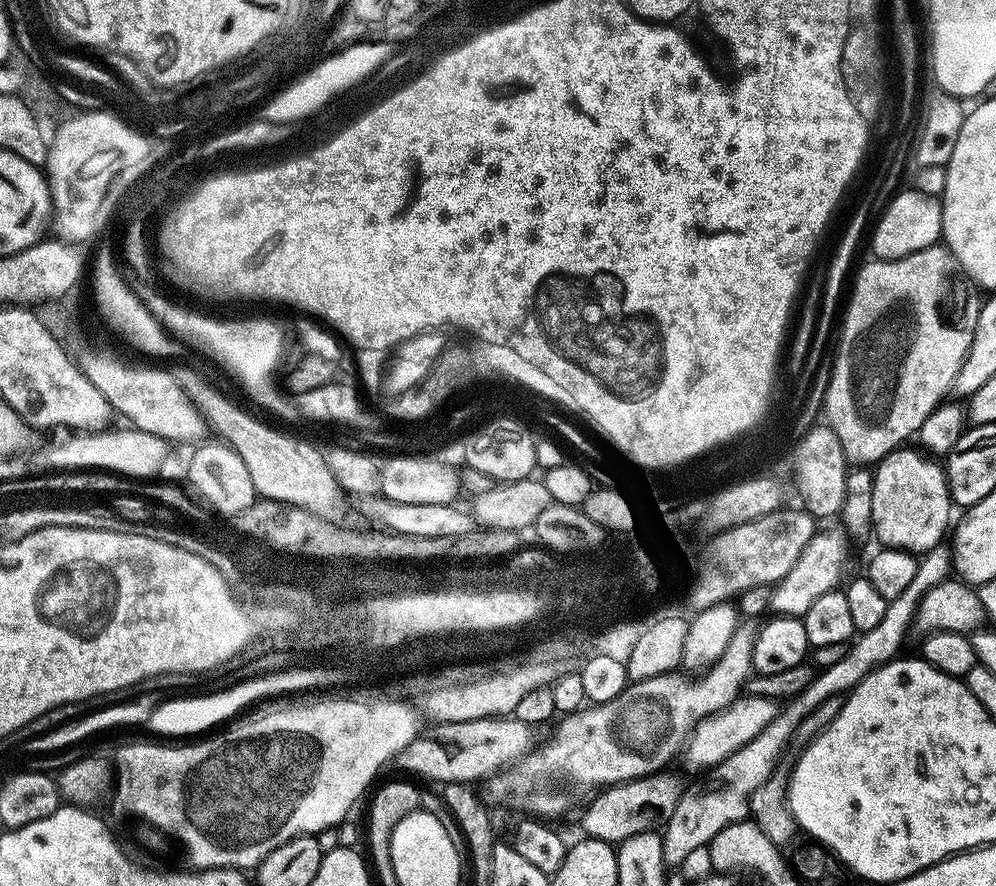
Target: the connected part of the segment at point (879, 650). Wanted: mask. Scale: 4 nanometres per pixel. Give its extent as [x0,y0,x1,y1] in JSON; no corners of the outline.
[830,547,952,685]

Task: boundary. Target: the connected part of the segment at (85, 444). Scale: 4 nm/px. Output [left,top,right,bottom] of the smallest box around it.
[48,427,169,478]

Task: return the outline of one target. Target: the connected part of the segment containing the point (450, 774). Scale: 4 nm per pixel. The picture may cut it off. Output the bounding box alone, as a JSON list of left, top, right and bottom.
[398,718,533,786]

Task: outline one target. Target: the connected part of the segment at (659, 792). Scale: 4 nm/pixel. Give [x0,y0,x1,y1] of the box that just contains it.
[584,770,686,846]

